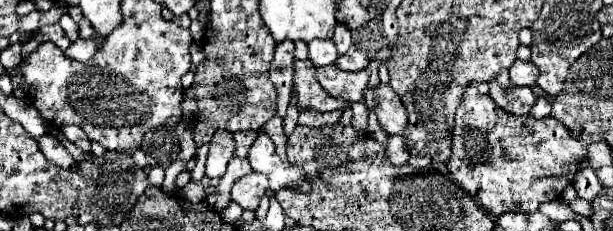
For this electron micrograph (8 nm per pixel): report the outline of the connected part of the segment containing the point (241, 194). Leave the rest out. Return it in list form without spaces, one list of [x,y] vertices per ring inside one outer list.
[[[250,172],[244,178],[238,178],[232,186],[232,200],[238,202],[242,208],[256,210],[260,198],[268,190],[268,178],[258,172]]]

